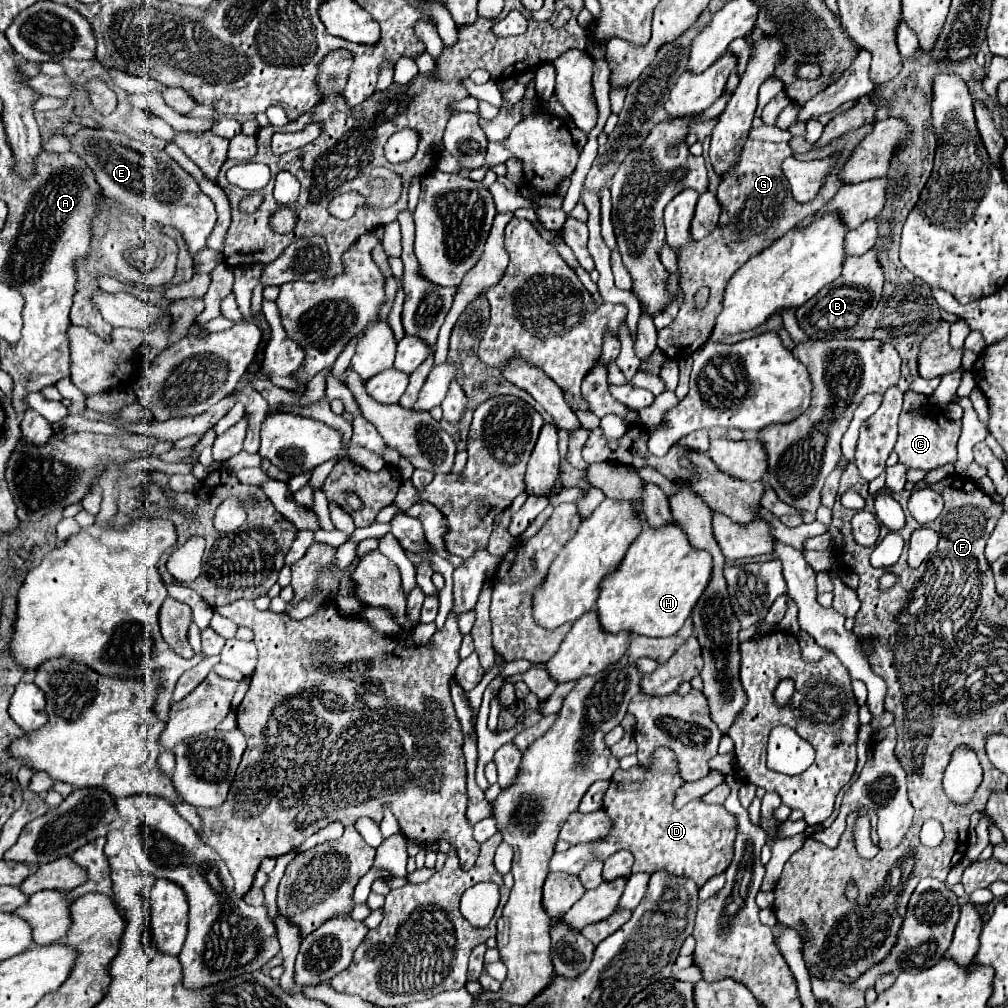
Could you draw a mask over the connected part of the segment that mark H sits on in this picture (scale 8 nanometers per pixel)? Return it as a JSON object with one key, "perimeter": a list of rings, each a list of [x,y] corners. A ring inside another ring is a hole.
{"perimeter":[[[674,520],[668,522],[668,526],[660,526],[660,530],[646,528],[628,548],[620,568],[608,578],[604,578],[604,582],[600,584],[600,598],[596,602],[600,624],[606,632],[612,634],[620,630],[632,630],[634,634],[652,636],[652,638],[672,636],[680,630],[680,626],[684,626],[686,618],[692,614],[710,578],[712,578],[712,556],[708,556],[706,550],[692,548],[688,536],[684,534],[684,530],[680,530],[680,526]]]}

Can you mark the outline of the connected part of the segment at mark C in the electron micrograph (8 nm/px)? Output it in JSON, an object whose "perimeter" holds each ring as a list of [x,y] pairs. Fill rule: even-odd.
{"perimeter":[[[926,404],[912,412],[902,412],[900,422],[898,422],[900,432],[898,432],[898,442],[894,446],[894,452],[898,454],[900,462],[908,468],[932,470],[932,468],[948,464],[948,462],[954,464],[960,428],[962,428],[962,420],[946,418],[946,414],[934,404]]]}

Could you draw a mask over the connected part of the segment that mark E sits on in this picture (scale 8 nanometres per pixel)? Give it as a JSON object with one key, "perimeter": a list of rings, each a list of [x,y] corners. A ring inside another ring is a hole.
{"perimeter":[[[92,128],[74,134],[72,152],[82,156],[94,170],[96,182],[108,198],[146,218],[158,218],[160,224],[178,228],[184,234],[192,256],[206,246],[206,236],[216,224],[212,200],[200,190],[188,172],[184,172],[168,154],[164,154],[162,148],[154,146],[152,142],[132,140],[126,134],[106,128]]]}

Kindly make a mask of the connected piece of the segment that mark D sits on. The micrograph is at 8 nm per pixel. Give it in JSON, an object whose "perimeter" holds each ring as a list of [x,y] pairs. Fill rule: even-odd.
{"perimeter":[[[656,748],[652,752],[650,764],[648,766],[634,766],[626,774],[624,778],[620,778],[622,770],[616,770],[616,774],[612,776],[610,788],[604,794],[604,810],[608,814],[608,818],[612,820],[612,828],[610,832],[596,840],[596,842],[586,842],[586,844],[576,844],[570,846],[566,852],[562,854],[554,854],[550,860],[550,870],[558,870],[558,872],[568,872],[568,874],[578,874],[586,864],[588,858],[592,858],[592,854],[596,854],[596,858],[606,860],[610,854],[614,854],[616,850],[630,850],[634,854],[634,866],[632,872],[658,872],[664,870],[672,876],[680,876],[680,878],[692,878],[696,882],[696,886],[704,886],[712,876],[718,876],[722,872],[726,872],[726,866],[732,862],[734,858],[734,840],[736,840],[736,816],[730,814],[722,804],[706,804],[702,798],[690,800],[686,806],[676,808],[674,798],[676,798],[676,790],[684,784],[684,780],[680,778],[680,774],[676,774],[676,760],[672,758],[672,750],[668,748]]]}

